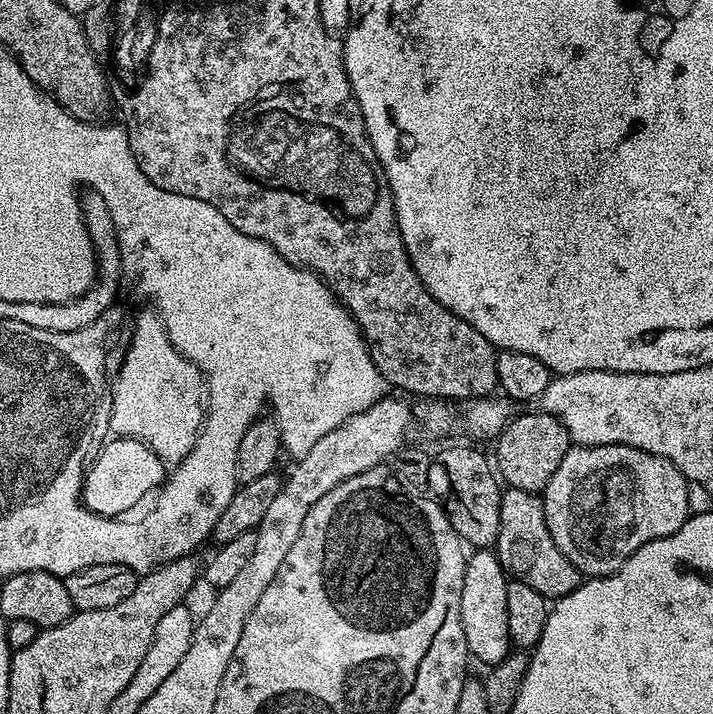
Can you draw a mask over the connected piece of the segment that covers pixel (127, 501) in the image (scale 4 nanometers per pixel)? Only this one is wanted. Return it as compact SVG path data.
M113 437L89 467L83 477L81 501L84 506L100 516L121 517L132 509L146 494L151 495L165 480L165 463L152 448L141 440Z

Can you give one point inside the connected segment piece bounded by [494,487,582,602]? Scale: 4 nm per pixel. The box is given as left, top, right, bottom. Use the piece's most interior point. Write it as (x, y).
(526, 552)

